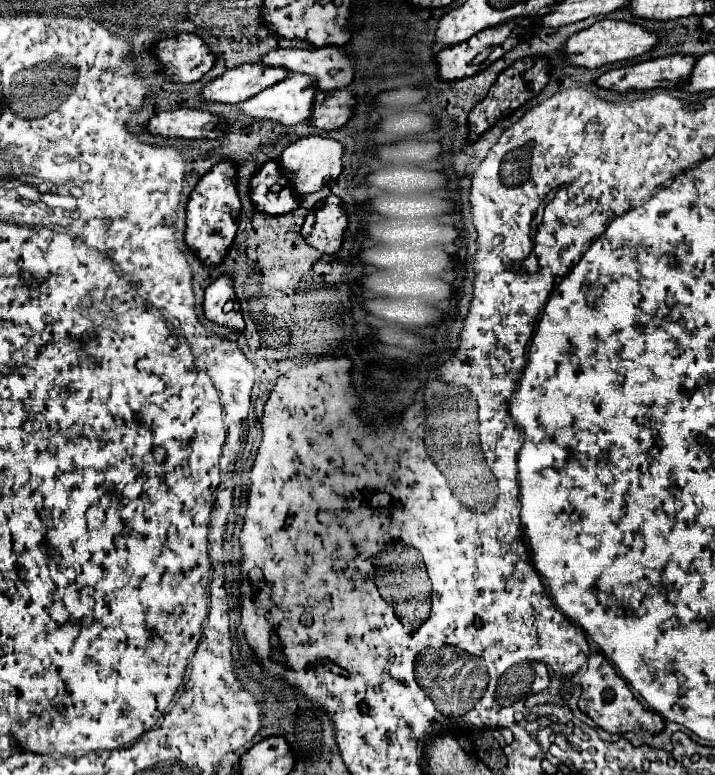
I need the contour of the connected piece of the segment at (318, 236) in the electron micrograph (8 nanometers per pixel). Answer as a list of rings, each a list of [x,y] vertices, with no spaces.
[[[331,195],[329,203],[323,201],[323,203],[315,205],[315,209],[307,215],[305,225],[303,225],[303,235],[305,235],[305,239],[307,239],[307,243],[311,247],[315,247],[321,253],[333,255],[343,245],[343,231],[347,229],[347,223],[349,223],[349,219],[347,219],[347,211],[343,209],[343,201],[339,197],[335,197],[335,195]]]

